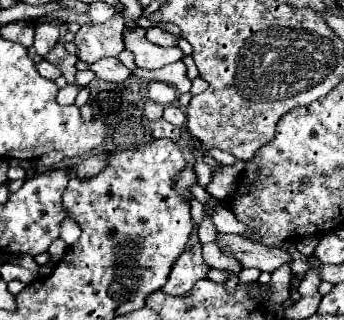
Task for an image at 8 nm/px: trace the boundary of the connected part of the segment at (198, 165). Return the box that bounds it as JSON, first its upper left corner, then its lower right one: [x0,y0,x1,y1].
[194,157,212,189]

